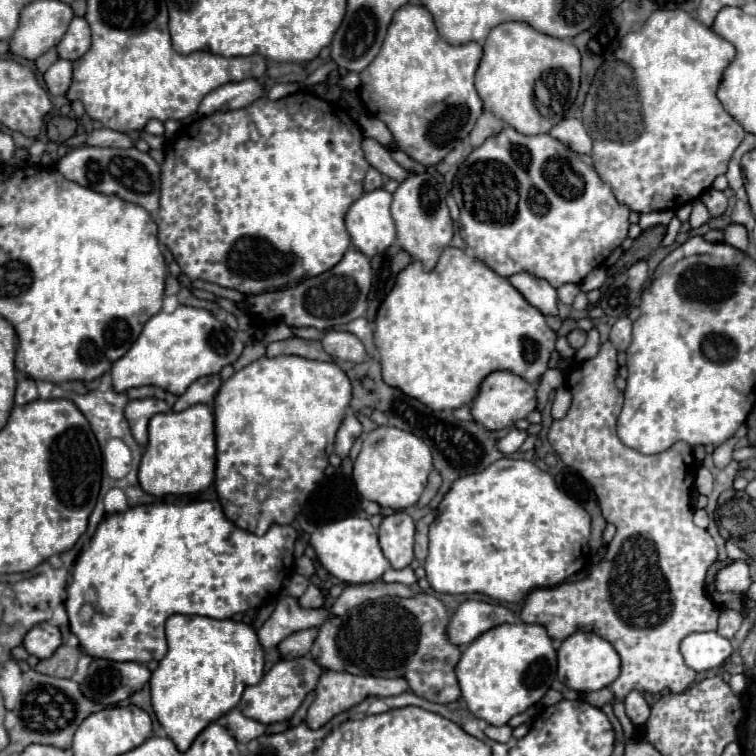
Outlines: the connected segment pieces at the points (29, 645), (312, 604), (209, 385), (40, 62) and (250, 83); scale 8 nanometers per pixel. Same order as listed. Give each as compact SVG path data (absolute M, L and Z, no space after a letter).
M41 622L33 626L23 638L25 650L41 660L49 658L59 648L59 644L61 644L61 632L51 622Z
M309 586L307 588L307 592L299 598L299 602L301 602L301 606L305 606L305 608L321 608L323 604L325 604L325 594L317 588L317 586Z
M217 374L199 378L197 382L193 382L193 386L189 386L189 390L185 394L181 394L177 398L173 410L181 412L181 410L185 410L189 406L195 406L195 404L211 404L219 386L221 386L221 378Z
M49 50L49 52L45 52L43 56L39 56L39 58L35 60L35 66L37 66L37 70L43 74L53 62L57 62L57 52L55 52L55 50Z
M249 78L237 84L225 84L217 90L209 92L201 104L199 104L199 116L207 116L213 110L235 110L241 106L247 106L249 102L255 102L265 94L263 82Z

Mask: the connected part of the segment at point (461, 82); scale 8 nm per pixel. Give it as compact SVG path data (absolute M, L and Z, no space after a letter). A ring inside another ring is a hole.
M405 4L393 14L377 58L361 72L361 100L371 114L375 114L387 124L395 138L395 148L405 150L423 166L433 166L469 136L469 130L473 130L475 120L481 114L481 98L477 96L477 90L473 86L473 76L479 66L481 54L483 48L479 42L467 42L461 46L445 42L437 34L437 28L427 8Z

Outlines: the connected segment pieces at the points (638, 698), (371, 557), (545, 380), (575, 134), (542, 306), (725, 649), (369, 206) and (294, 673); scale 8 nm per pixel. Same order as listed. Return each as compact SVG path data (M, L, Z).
M631 690L627 694L625 710L627 710L627 716L631 718L631 722L635 726L643 726L649 720L649 716L651 716L651 708L649 708L645 696L641 692L637 692L637 690Z
M343 518L331 524L319 526L311 538L309 544L315 548L319 562L323 568L335 576L339 582L345 584L365 584L365 582L375 582L383 576L387 568L391 568L389 560L383 556L379 542L377 542L377 530L371 526L367 518Z
M549 368L543 376L541 376L541 382L539 382L539 388L537 388L537 408L543 410L545 402L547 402L547 396L551 390L559 388L563 384L563 376L561 376L561 370L559 368Z
M577 118L561 120L557 126L553 126L553 130L549 134L553 138L557 138L559 142L563 142L565 146L569 146L573 152L591 154L591 138L589 138L585 126L581 124L581 120L577 120Z
M515 274L513 278L509 278L509 282L543 316L559 316L557 292L553 286L549 286L549 282L545 282L541 278L533 278L531 274Z
M693 632L683 638L681 654L685 664L695 672L713 670L733 652L731 642L717 632Z
M383 188L365 192L351 204L345 216L345 226L353 246L369 258L385 252L395 242L389 198L391 194Z
M293 658L293 660L279 660L265 676L259 684L255 686L247 686L241 702L239 702L239 710L247 716L253 718L261 724L273 724L273 722L281 722L287 720L295 714L295 710L301 706L301 702L305 700L307 692L311 692L321 676L321 666L311 660L311 658Z

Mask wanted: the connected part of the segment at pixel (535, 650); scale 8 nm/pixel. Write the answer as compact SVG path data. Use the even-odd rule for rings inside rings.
M523 622L517 624L501 624L495 626L481 636L477 636L471 644L467 644L461 652L461 660L455 666L455 676L461 688L461 698L467 702L467 708L477 718L493 724L503 726L513 716L525 712L529 706L537 704L543 694L551 688L557 674L557 654L553 648L551 638L545 634L543 626L529 626Z

